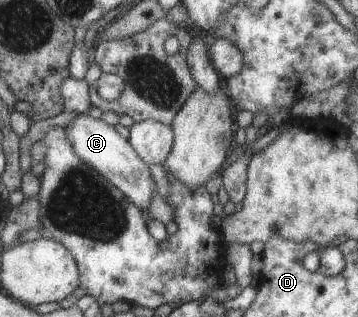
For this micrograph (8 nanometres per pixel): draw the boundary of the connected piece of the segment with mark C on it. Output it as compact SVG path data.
M89 113L77 115L63 127L63 131L82 162L89 164L102 178L112 183L136 208L146 212L152 191L156 188L148 165L136 154L128 139L120 136L114 126L90 117Z

